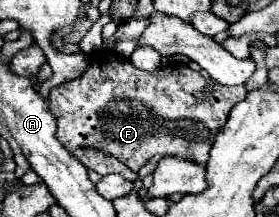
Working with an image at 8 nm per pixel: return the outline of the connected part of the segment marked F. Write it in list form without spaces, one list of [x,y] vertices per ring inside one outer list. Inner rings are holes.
[[[96,52],[90,56],[90,68],[80,78],[50,90],[48,104],[56,116],[56,138],[60,138],[68,152],[74,152],[76,148],[96,148],[138,172],[156,154],[182,156],[198,164],[206,164],[208,152],[212,148],[212,136],[226,122],[228,110],[236,102],[244,100],[246,94],[248,92],[244,86],[224,86],[218,82],[208,86],[200,72],[194,72],[184,64],[170,64],[166,70],[162,70],[162,74],[156,74],[138,70],[130,60],[124,60],[118,54]],[[206,88],[210,88],[208,96],[204,96]]]

